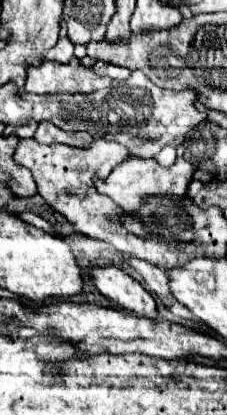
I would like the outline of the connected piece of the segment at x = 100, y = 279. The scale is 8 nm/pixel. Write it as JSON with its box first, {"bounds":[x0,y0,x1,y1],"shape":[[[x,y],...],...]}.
{"bounds":[90,266,158,320],"shape":[[[116,266],[94,268],[90,276],[94,278],[96,288],[106,298],[116,302],[124,312],[134,312],[136,316],[144,316],[150,320],[158,318],[158,308],[152,294],[124,270]]]}

